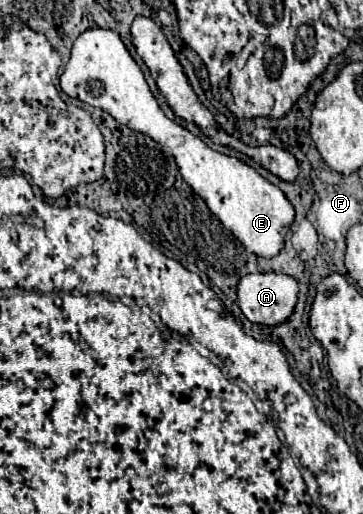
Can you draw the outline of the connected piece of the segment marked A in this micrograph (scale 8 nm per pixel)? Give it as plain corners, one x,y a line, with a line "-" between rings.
250,273
244,275
238,283
238,305
242,313
248,317
252,323
262,323
262,325
280,325
284,323
298,301
298,283
290,275
282,273

